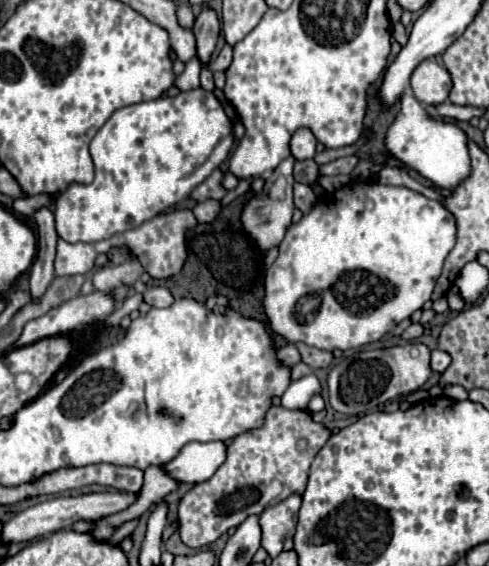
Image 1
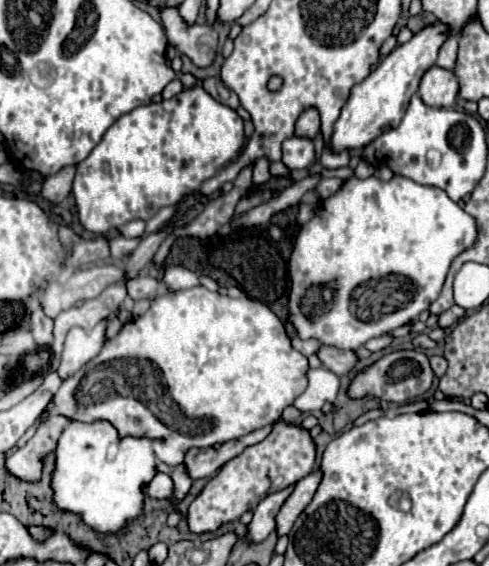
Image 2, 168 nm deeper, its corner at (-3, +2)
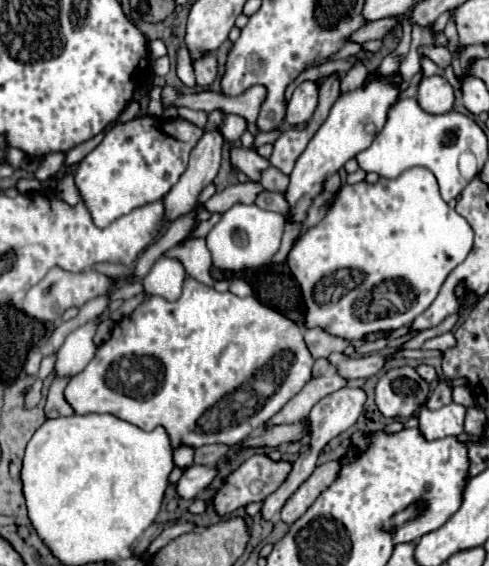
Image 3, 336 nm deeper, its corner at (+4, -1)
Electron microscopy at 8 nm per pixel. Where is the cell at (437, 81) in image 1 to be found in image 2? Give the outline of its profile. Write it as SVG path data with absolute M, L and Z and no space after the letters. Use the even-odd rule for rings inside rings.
M434 65L422 77L418 93L420 93L422 101L430 107L436 107L436 109L452 107L456 101L456 95L458 95L458 79L456 79L454 71Z

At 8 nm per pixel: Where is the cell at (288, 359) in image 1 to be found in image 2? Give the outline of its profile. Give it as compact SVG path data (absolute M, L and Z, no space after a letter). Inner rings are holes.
M294 337L292 339L292 345L298 349L298 351L302 351L302 355L306 355L306 357L310 357L310 355L314 355L314 353L318 353L318 349L322 347L322 343L318 341L318 339L300 339L300 337Z

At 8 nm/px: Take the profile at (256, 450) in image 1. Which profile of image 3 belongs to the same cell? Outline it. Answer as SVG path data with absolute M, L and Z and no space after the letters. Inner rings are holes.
M253 454L237 470L233 470L229 476L225 476L221 488L217 490L217 494L213 498L215 512L219 516L227 516L233 510L243 508L243 506L247 506L251 502L261 502L263 498L267 498L271 492L275 492L285 482L289 472L291 472L291 462L271 460L267 454Z

